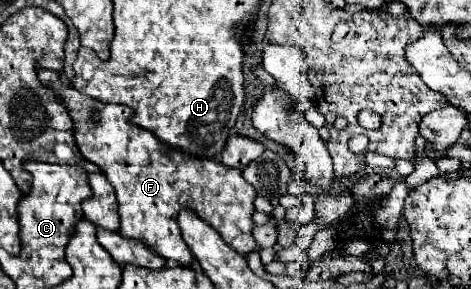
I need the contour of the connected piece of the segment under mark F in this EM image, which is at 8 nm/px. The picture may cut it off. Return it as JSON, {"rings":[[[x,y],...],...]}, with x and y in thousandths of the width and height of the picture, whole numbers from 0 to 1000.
{"rings":[[[79,235],[79,249],[87,291],[113,311],[117,339],[151,401],[163,512],[176,547],[206,567],[244,651],[261,824],[299,830],[321,872],[380,920],[410,920],[412,886],[384,830],[376,782],[380,734],[401,720],[431,768],[452,782],[499,872],[524,886],[554,858],[537,824],[541,664],[520,637],[512,595],[469,574],[465,554],[418,554],[376,519],[359,526],[316,450],[274,429],[282,388],[270,367],[214,360],[159,318],[134,263],[96,235]]]}

